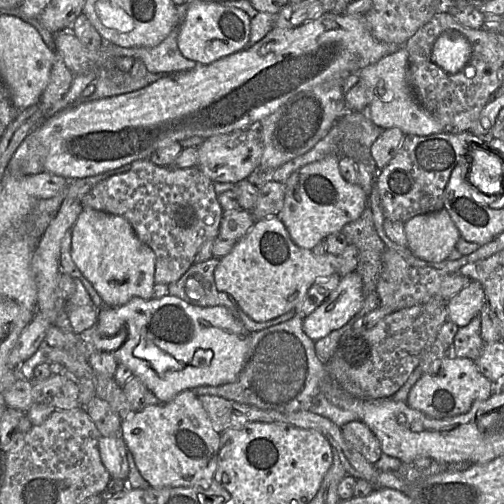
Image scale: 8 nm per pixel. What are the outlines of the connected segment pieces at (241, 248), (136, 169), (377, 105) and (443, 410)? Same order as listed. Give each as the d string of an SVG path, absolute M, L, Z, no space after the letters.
M271 216L255 221L248 233L220 259L214 271L214 280L217 290L230 295L238 309L256 322L265 322L295 310L315 282L338 274L341 260L341 255L315 255L311 250L299 247L291 239L281 219Z
M149 159L130 164L128 171L93 186L81 205L126 218L138 238L155 253L155 283L169 285L186 273L203 243L217 237L223 209L214 183L197 167L160 167Z
M400 47L377 63L368 65L358 72L367 91L369 104L364 109L367 117L382 129L399 128L406 135L427 136L445 132L444 126L433 119L417 102L407 81L408 52Z
M446 356L435 361L411 388L407 401L409 407L429 417L444 419L467 413L477 401L487 400L492 382L480 373L475 362L468 358Z

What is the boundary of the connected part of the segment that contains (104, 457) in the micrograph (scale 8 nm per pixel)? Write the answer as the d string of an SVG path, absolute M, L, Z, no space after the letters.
M101 436L98 446L102 463L111 478L127 480L129 464L127 460L127 447L122 437Z

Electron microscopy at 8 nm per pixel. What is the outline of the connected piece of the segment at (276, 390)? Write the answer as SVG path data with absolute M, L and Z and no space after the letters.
M296 314L286 322L250 333L247 360L236 381L192 390L198 396L220 396L264 410L281 413L310 411L329 419L338 427L359 421L356 413L333 405L322 393L321 381L331 375L316 354L315 341L304 332L303 321Z

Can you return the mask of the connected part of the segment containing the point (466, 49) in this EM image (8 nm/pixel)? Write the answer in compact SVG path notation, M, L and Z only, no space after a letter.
M445 31L433 45L432 60L446 73L455 74L465 67L471 53L471 44L461 33Z

